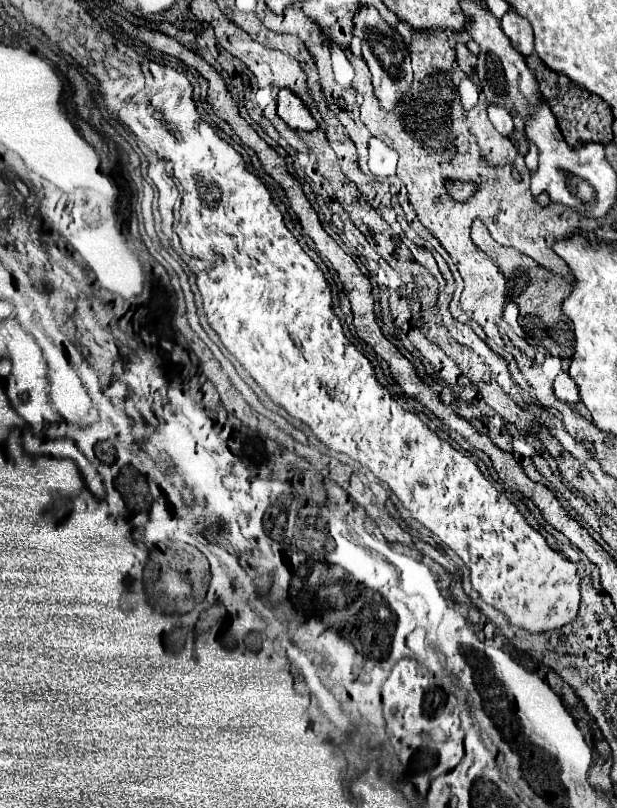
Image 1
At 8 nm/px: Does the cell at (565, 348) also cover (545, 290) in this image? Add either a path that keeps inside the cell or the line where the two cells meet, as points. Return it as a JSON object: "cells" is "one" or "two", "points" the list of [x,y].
{"cells":"one","points":[[558,332]]}

